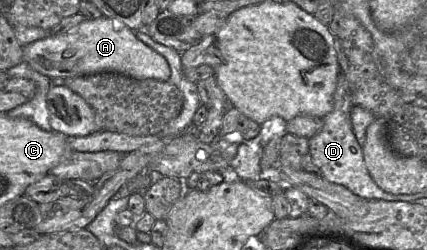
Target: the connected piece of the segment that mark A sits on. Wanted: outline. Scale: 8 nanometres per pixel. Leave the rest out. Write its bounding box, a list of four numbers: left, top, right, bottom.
[23,16,171,82]

